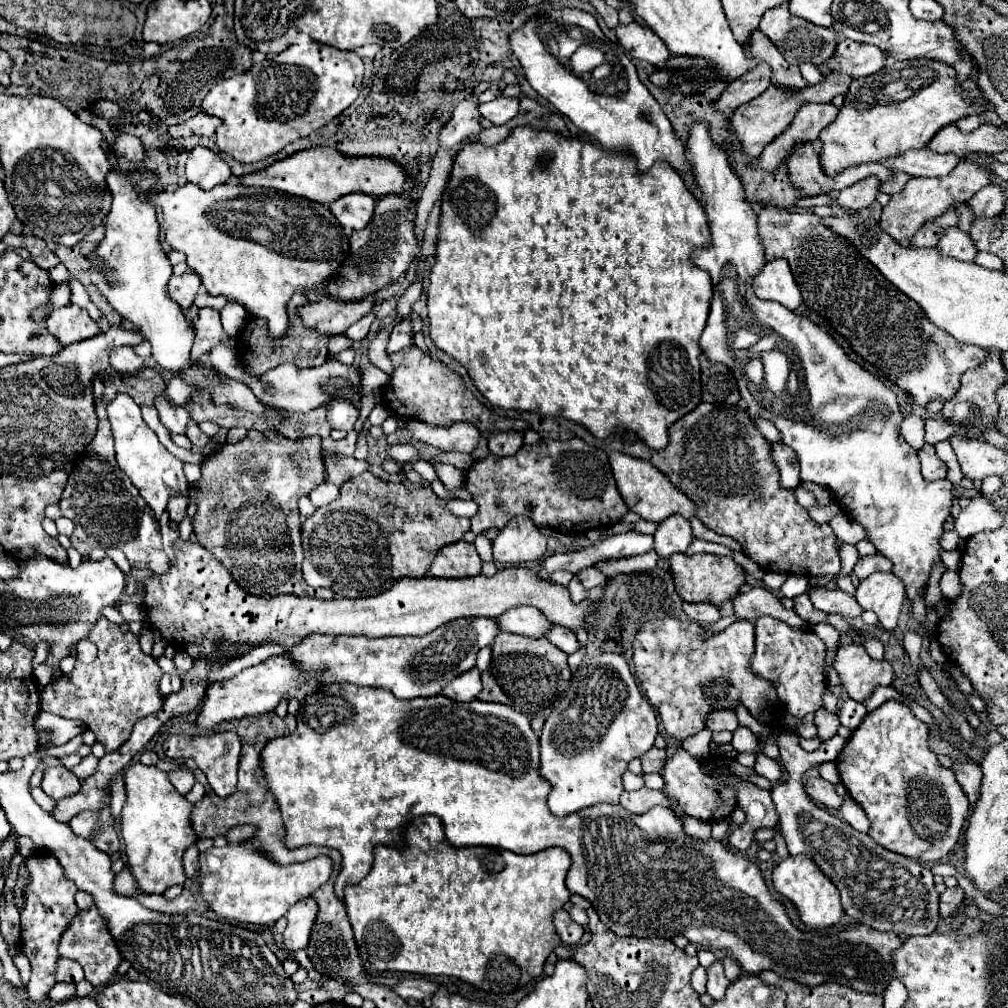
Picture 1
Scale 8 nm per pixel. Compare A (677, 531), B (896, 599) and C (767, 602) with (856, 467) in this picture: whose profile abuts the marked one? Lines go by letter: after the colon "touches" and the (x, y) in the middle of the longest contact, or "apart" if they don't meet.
A: apart
B: touches (902, 583)
C: apart

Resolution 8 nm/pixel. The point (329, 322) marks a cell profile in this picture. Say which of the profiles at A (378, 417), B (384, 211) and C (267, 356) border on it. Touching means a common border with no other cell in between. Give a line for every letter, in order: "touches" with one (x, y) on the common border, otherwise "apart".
A: apart
B: touches (350, 300)
C: touches (312, 327)

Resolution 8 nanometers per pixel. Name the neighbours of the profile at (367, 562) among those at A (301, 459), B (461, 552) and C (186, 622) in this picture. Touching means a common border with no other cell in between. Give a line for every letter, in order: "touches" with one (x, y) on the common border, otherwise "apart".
A: touches (302, 571)
B: touches (439, 550)
C: touches (381, 592)

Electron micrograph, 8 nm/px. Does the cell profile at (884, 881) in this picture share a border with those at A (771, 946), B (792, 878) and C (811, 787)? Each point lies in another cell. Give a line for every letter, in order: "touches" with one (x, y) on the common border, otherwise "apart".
A: touches (880, 930)
B: touches (824, 874)
C: touches (810, 797)

